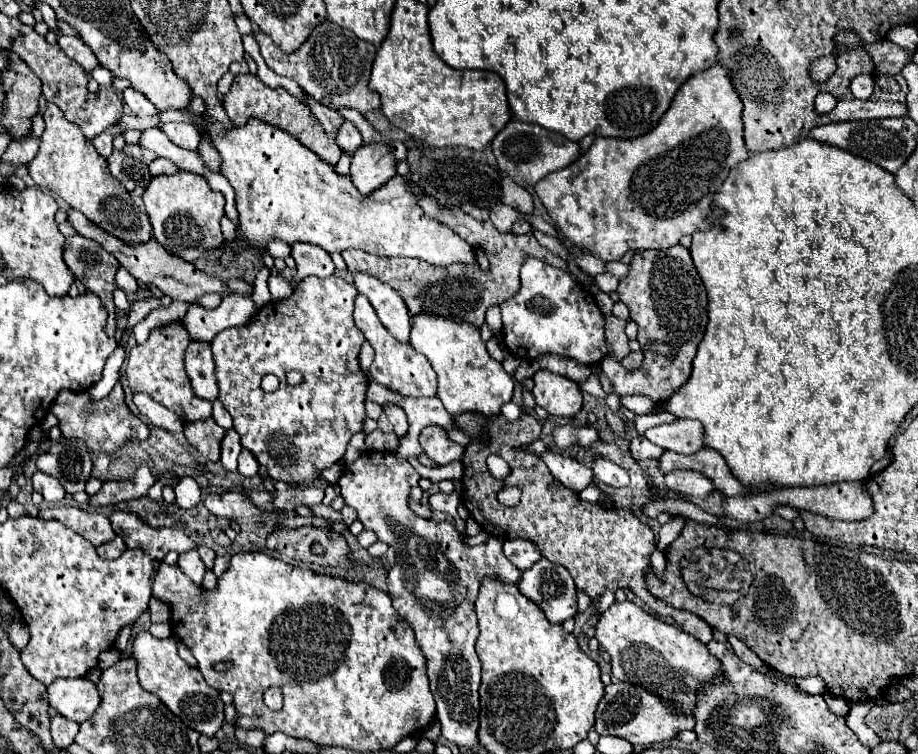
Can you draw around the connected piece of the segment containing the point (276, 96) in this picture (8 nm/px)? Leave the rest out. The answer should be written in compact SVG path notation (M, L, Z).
M237 74L235 76L235 82L233 82L231 90L223 98L223 108L225 108L227 116L231 118L231 122L235 126L247 124L249 118L259 118L261 122L271 124L271 126L275 126L275 128L291 134L305 148L309 148L311 152L315 152L323 162L327 162L331 166L335 166L337 160L341 158L341 150L337 148L335 140L325 134L325 130L321 128L321 124L317 122L317 118L311 114L311 110L307 106L303 106L297 98L293 98L285 88L275 88L273 90L273 88L265 86L253 74Z

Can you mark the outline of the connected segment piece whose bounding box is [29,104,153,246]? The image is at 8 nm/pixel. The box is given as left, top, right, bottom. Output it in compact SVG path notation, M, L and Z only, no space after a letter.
M47 104L43 114L45 132L41 136L41 146L37 156L29 164L29 174L35 184L61 196L69 206L83 212L91 222L101 226L105 232L117 236L129 246L139 246L151 240L153 230L147 212L139 210L131 200L127 188L115 180L107 168L107 160L97 154L93 144L83 136L77 124L65 120L63 112L55 104Z

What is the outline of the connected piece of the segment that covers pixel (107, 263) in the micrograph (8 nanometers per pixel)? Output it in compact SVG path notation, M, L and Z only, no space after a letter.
M79 234L71 236L71 238L65 238L65 248L63 248L63 260L67 264L67 268L73 272L73 276L83 282L83 286L93 292L95 296L99 296L101 304L105 306L109 318L107 318L107 324L105 324L105 332L113 338L115 336L115 304L113 304L113 290L115 290L115 272L119 268L119 262L113 254L109 254L107 250L101 248L101 244L89 240L89 238L83 238Z

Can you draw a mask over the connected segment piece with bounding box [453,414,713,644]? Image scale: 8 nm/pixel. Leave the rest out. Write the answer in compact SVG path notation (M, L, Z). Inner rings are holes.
M523 414L517 422L509 422L505 416L495 416L493 440L489 444L481 444L479 440L481 420L477 420L477 416L453 416L453 424L457 430L463 430L469 436L469 444L465 446L465 454L461 458L461 502L469 510L471 518L489 536L501 540L531 540L547 560L565 566L575 580L577 590L583 590L591 600L599 598L607 590L615 592L619 588L629 588L649 608L653 608L661 616L673 618L685 632L697 636L697 640L701 640L703 644L713 638L713 630L703 618L687 610L677 610L647 592L645 568L649 568L651 564L649 556L655 548L655 536L645 522L641 522L629 508L601 508L601 504L583 502L577 492L553 478L549 468L539 460L537 454L521 452L521 446L527 446L541 436L541 422L537 418ZM491 454L499 454L503 460L509 462L511 474L505 480L495 480L489 474L485 460ZM503 486L517 486L521 490L521 502L515 508L507 508L497 502L497 494Z

